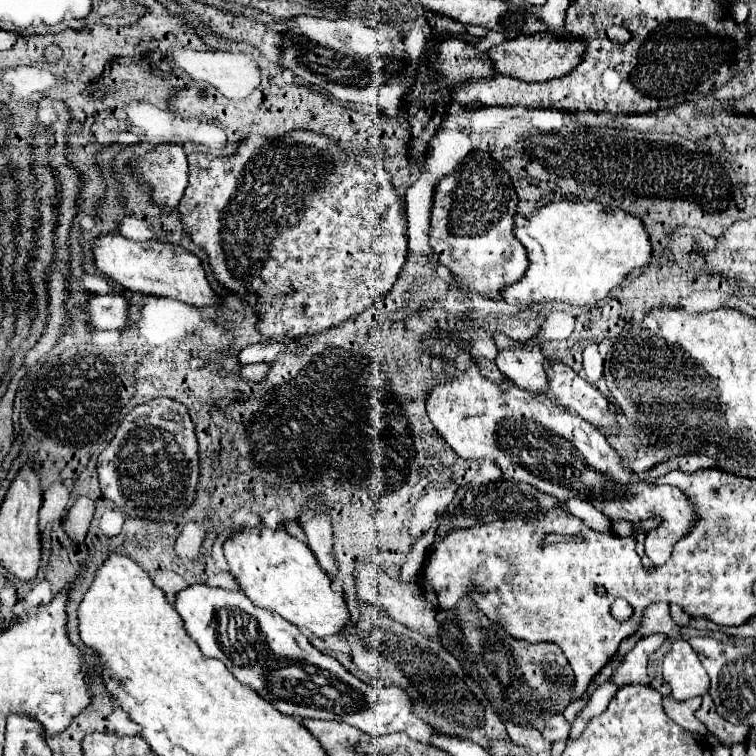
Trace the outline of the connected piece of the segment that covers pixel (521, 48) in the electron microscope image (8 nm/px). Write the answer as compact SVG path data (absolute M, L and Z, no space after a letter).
M540 32L540 34L522 34L514 40L490 48L486 54L494 70L498 70L498 74L512 76L524 82L544 82L544 80L566 76L574 66L578 66L582 56L582 44L576 38L570 38L566 34Z

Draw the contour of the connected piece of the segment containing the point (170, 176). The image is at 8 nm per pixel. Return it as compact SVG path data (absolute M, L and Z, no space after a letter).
M156 144L152 150L148 150L144 156L132 158L128 160L126 168L130 170L130 174L140 180L150 194L150 202L158 208L162 208L164 212L172 212L178 208L178 202L188 186L188 160L184 154L184 148L180 144Z

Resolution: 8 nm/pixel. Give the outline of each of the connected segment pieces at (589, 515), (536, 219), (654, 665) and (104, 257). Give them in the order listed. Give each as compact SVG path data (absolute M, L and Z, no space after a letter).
M568 498L564 502L568 512L572 516L578 516L586 526L598 530L598 532L612 532L612 522L608 516L604 516L600 510L596 510L590 502L580 500L580 498Z
M560 200L542 206L540 210L536 210L534 216L528 218L528 224L524 228L514 230L514 236L526 246L530 266L520 282L516 282L514 286L506 286L506 290L502 290L500 298L508 304L514 302L534 304L534 302L550 302L550 300L576 304L576 306L596 304L598 300L606 298L610 290L616 288L632 270L648 266L652 258L652 242L644 222L638 216L628 214L620 208L606 210L598 202L584 204L574 200Z
M670 640L660 648L656 650L650 660L648 660L648 676L650 676L650 684L656 688L657 691L661 693L662 696L670 696L671 689L664 678L662 678L662 660L664 660L664 654L668 652L670 648Z
M100 234L92 242L92 252L96 270L126 290L160 298L172 298L192 306L218 304L218 298L204 276L200 260L182 246L164 244L156 240L136 242L120 234Z

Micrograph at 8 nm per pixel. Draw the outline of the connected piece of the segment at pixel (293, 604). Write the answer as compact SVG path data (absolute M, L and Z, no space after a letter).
M266 524L244 526L222 544L228 572L234 576L240 590L254 602L254 606L278 612L298 628L314 636L340 634L348 622L348 610L342 590L332 590L330 576L322 572L310 548L294 538L284 526L272 530Z

